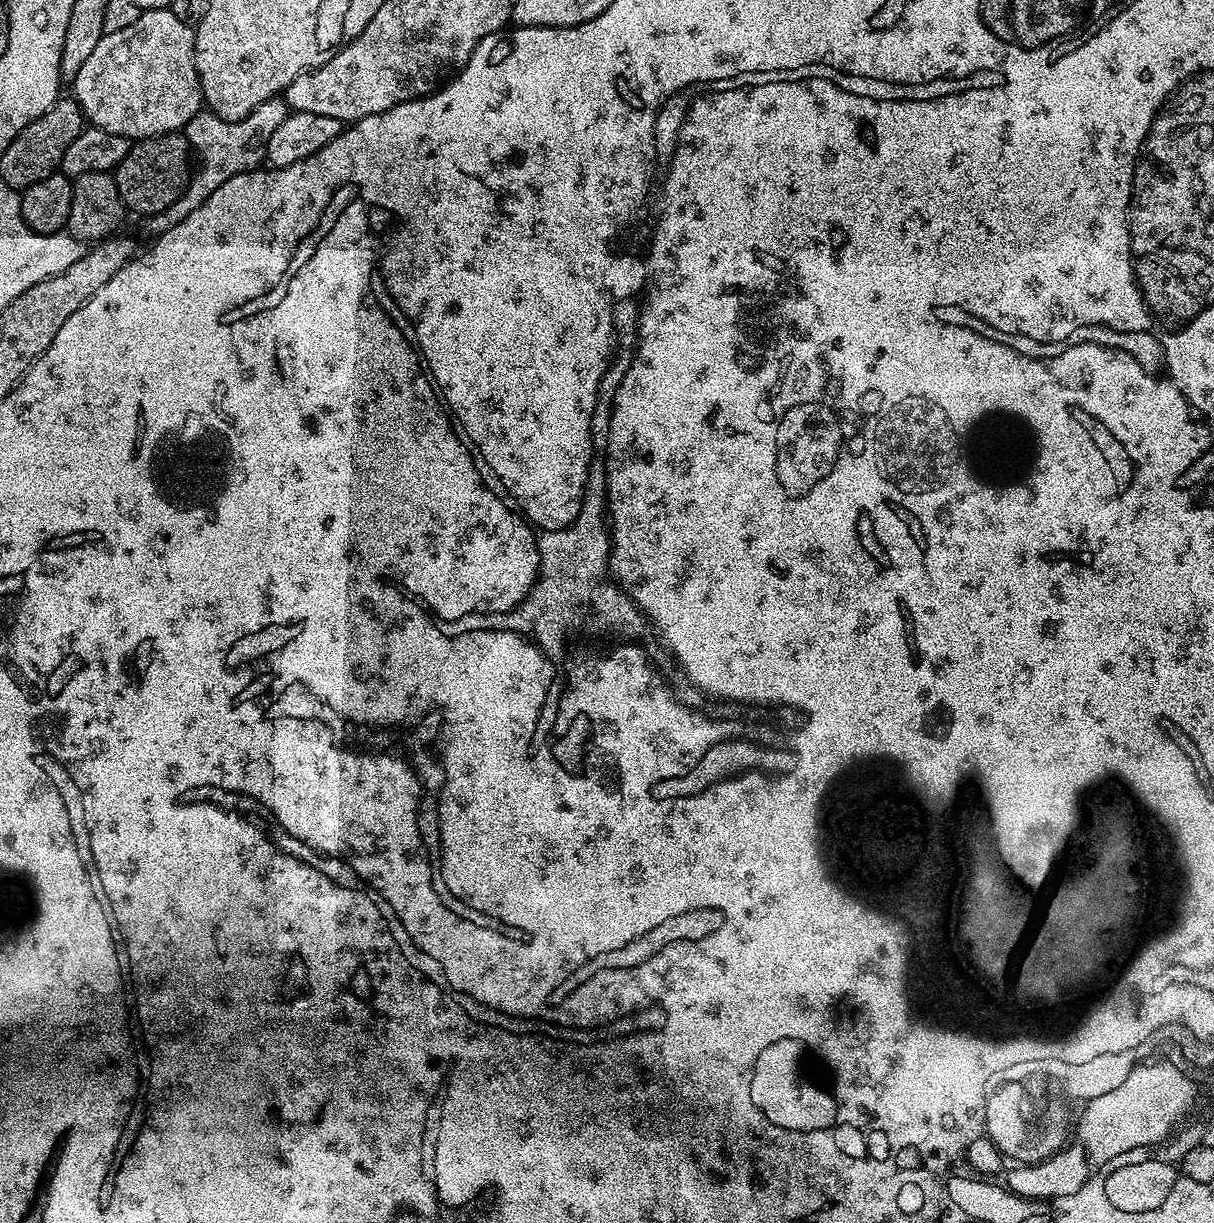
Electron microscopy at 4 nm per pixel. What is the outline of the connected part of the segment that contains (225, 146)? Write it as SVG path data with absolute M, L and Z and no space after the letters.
M277 98L262 102L262 106L258 106L241 120L223 120L207 110L201 110L194 118L190 118L190 122L182 129L182 132L191 151L200 152L200 169L197 172L195 169L191 173L184 192L167 210L147 221L152 234L165 232L178 222L182 222L182 218L186 218L186 214L194 214L194 210L198 210L198 206L202 206L202 202L206 202L206 198L210 198L210 194L214 194L214 190L218 190L218 186L222 186L222 182L230 182L230 178L234 178L238 174L259 169L265 163L268 155L270 134L274 134L274 130L278 130L278 126L282 126L289 111L287 103L283 99Z

